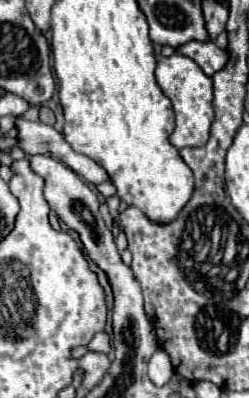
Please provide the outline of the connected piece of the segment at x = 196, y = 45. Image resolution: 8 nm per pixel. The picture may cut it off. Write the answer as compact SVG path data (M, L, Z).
M212 41L184 43L184 47L178 47L176 51L194 59L208 77L212 77L216 71L220 71L228 61L228 51L218 49L216 43L212 43Z

